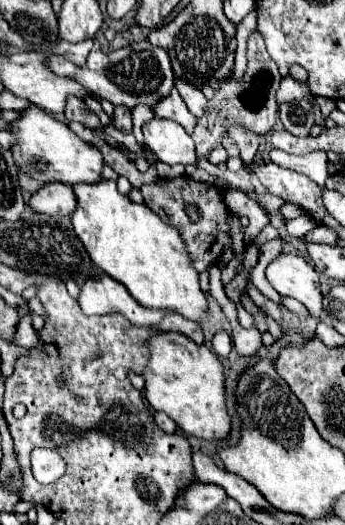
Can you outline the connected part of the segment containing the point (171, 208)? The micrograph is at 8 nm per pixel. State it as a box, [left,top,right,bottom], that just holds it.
[141,177,231,273]

